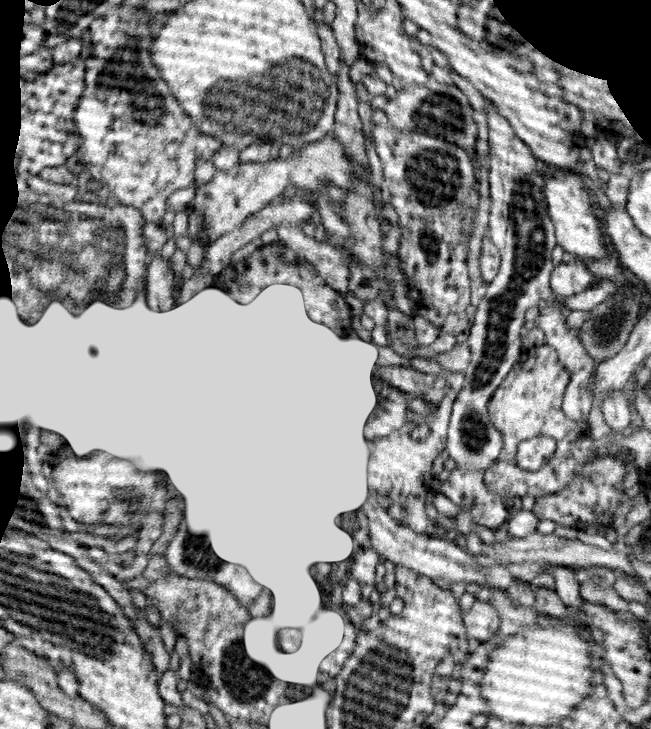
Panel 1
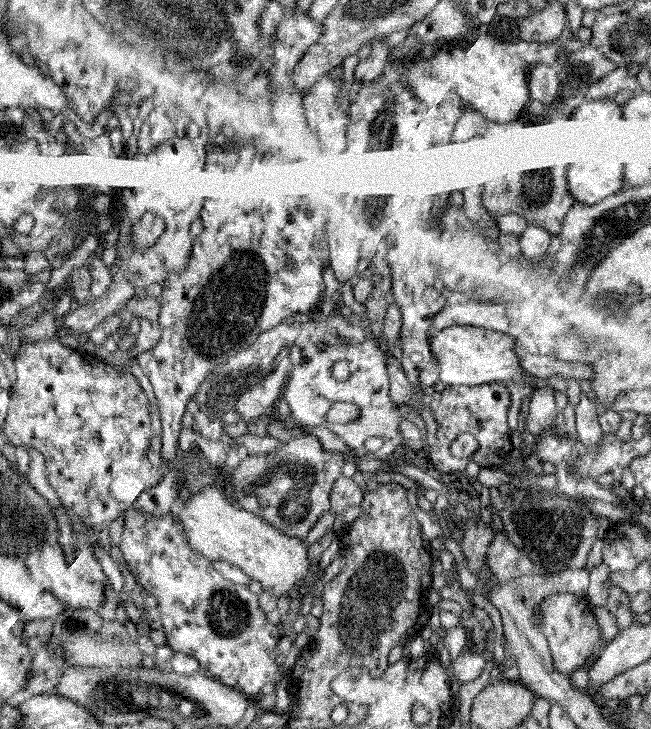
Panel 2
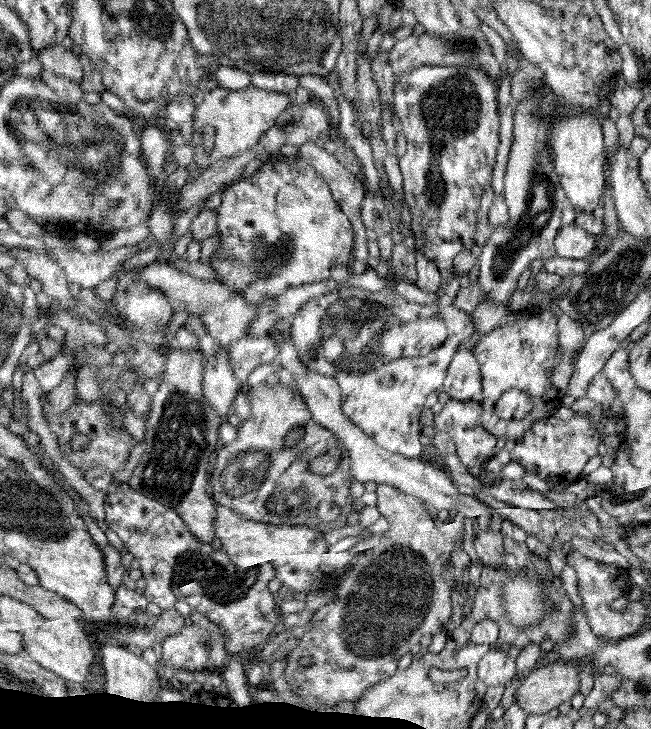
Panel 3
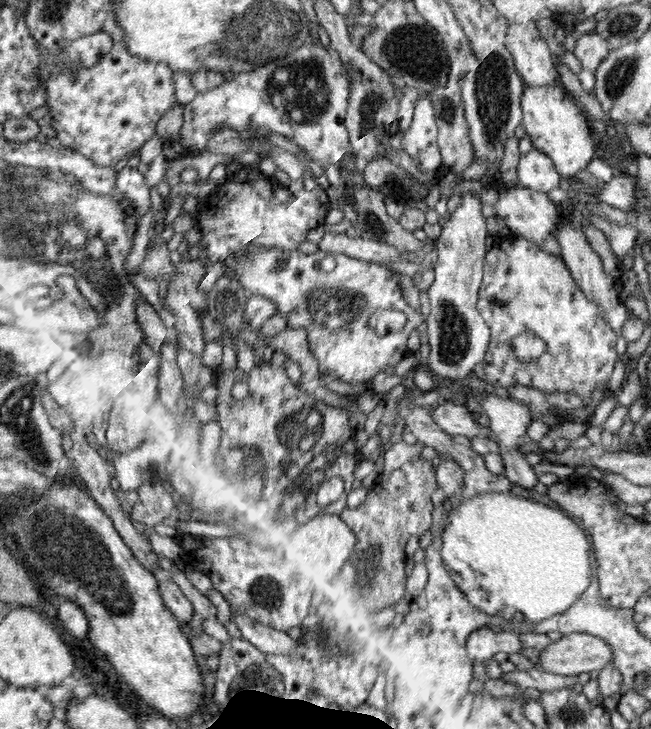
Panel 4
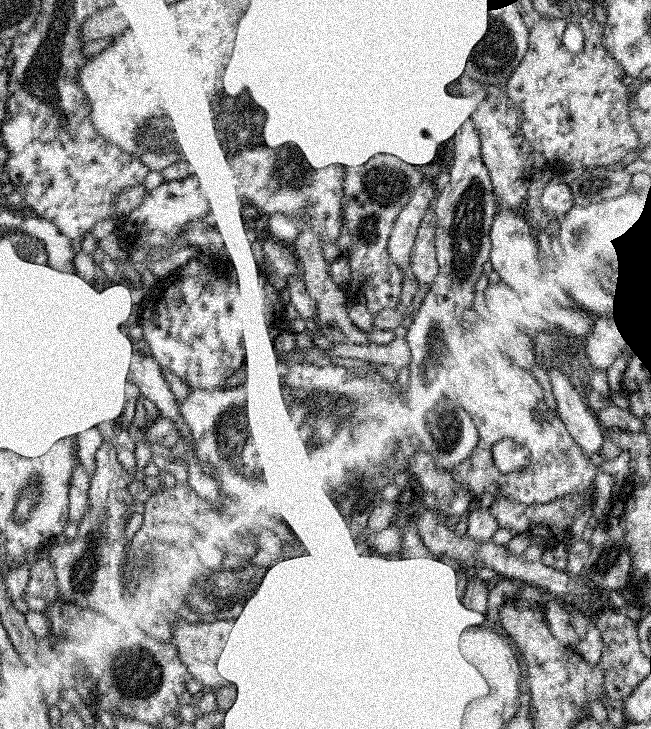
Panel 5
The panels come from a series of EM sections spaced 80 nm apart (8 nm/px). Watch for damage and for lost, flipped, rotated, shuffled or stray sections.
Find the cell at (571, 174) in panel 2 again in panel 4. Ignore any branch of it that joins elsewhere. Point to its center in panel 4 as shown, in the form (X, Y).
(638, 81)

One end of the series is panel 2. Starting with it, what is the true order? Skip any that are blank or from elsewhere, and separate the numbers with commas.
2, 3, 1, 5, 4

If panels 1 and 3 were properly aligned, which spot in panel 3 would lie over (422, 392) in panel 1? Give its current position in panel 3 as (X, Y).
(421, 327)

